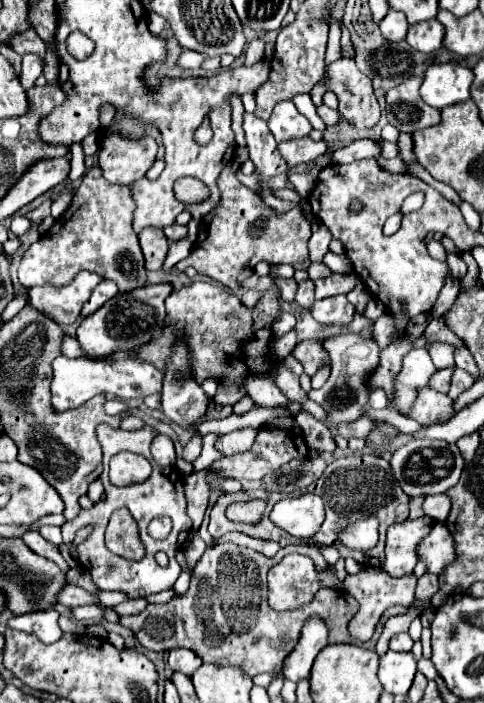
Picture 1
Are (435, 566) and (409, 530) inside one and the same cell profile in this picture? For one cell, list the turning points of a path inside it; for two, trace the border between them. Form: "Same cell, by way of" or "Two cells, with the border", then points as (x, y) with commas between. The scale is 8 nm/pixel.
Two cells, with the border (419, 559), (417, 552), (418, 545), (420, 544), (422, 539), (424, 539), (430, 533), (435, 521)

